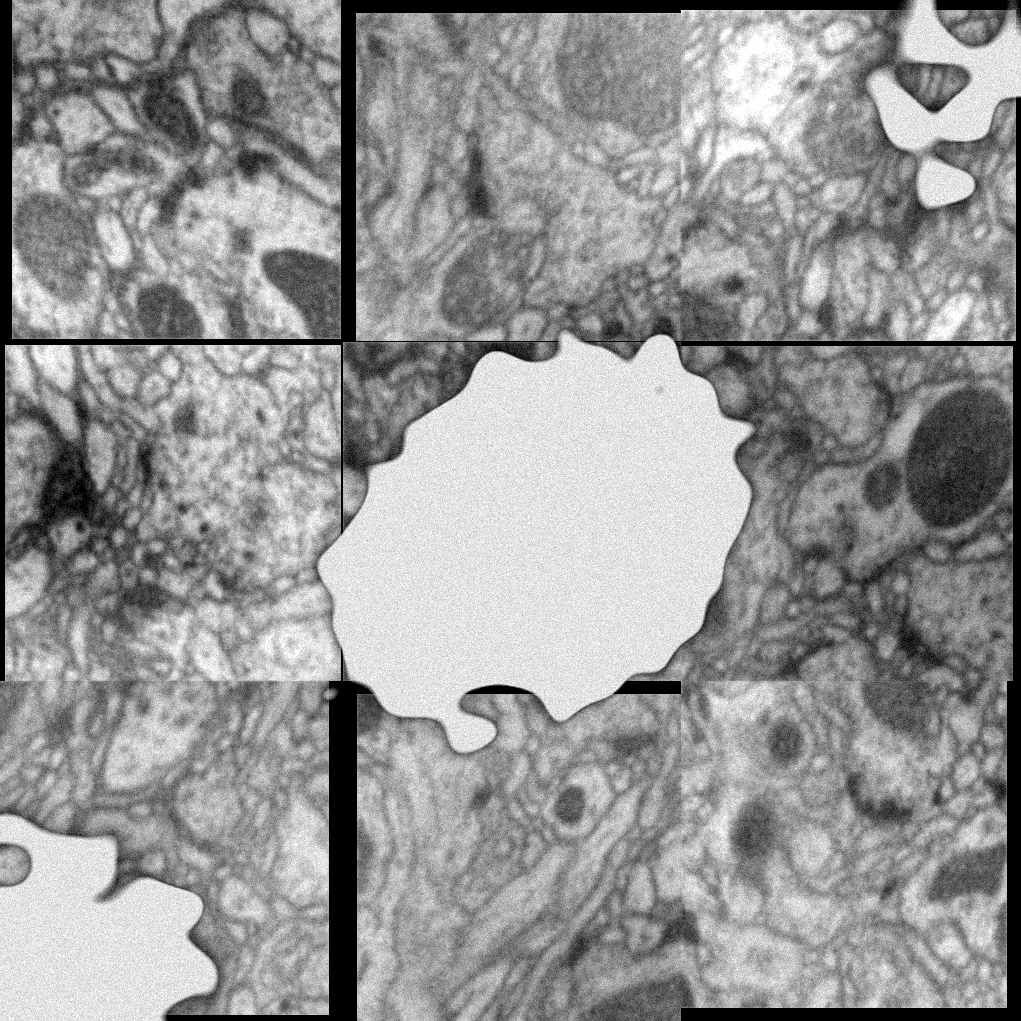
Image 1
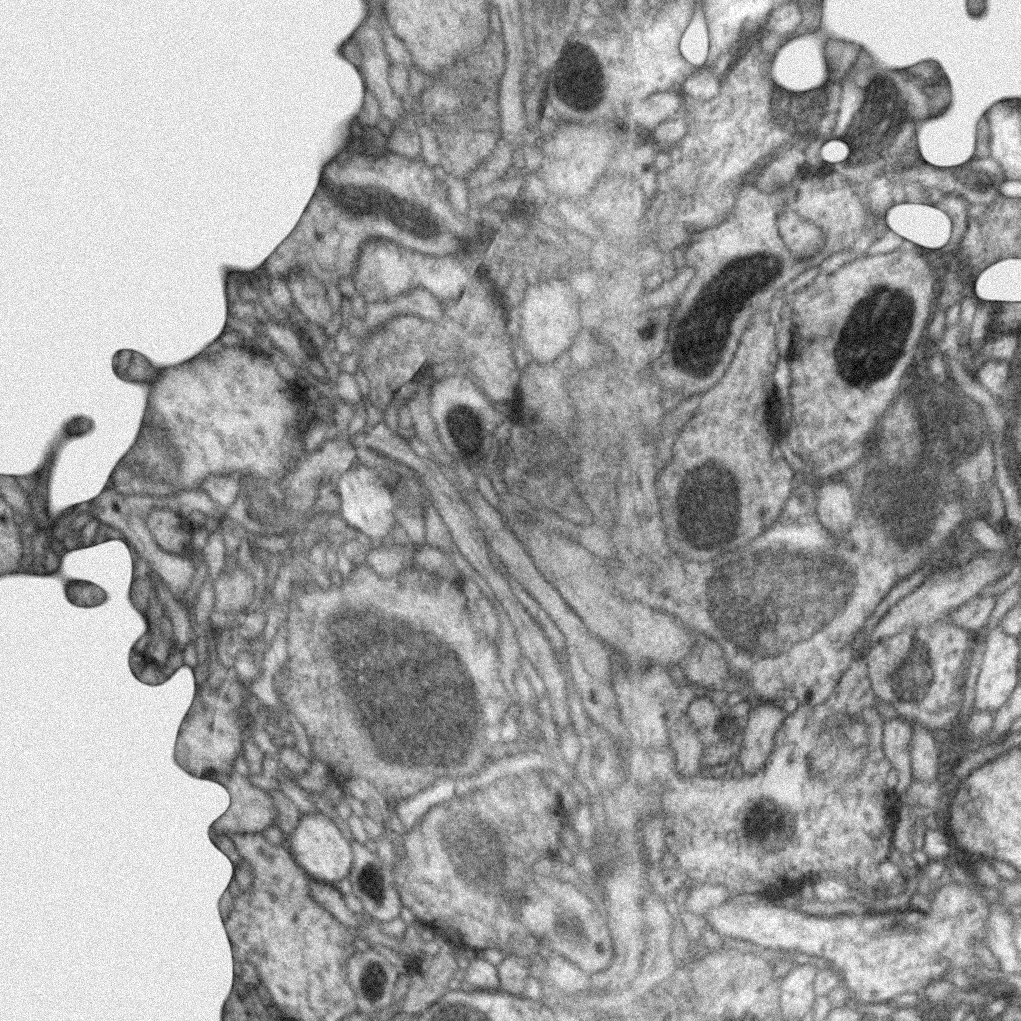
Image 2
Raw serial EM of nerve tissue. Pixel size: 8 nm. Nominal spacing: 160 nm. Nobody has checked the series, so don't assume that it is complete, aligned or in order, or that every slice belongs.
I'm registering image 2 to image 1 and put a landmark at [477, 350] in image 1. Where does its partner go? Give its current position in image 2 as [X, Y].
[901, 349]

